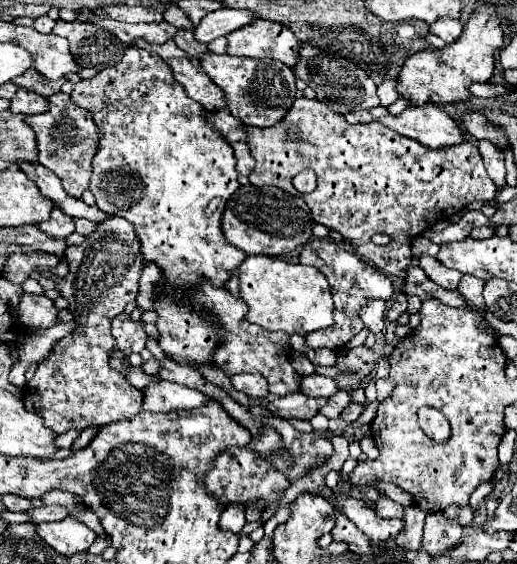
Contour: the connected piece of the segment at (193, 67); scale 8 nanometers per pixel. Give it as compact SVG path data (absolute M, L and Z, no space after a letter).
M139 39L137 47L145 47L147 51L153 51L159 57L163 57L163 61L171 67L177 83L183 85L185 93L191 99L199 101L207 111L227 109L223 91L215 83L211 83L207 73L201 69L199 59L181 51L173 41L167 41L163 45L149 45L147 41Z

